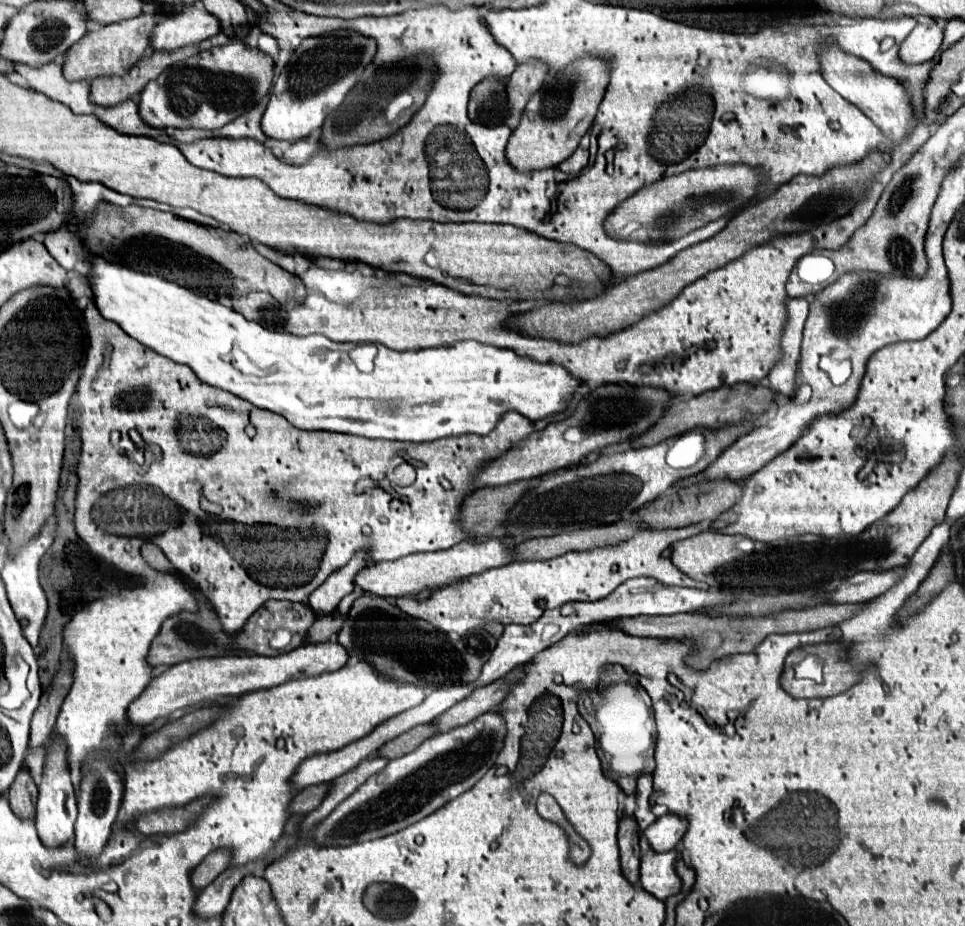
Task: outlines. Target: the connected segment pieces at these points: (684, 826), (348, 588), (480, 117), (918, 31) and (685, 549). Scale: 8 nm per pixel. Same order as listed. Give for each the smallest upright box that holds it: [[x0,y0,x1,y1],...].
[[642,813,688,851],[310,551,368,615],[468,79,510,125],[900,15,946,63],[672,531,744,581]]

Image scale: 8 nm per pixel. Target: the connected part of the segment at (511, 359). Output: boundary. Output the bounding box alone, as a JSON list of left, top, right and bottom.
[90,257,580,443]

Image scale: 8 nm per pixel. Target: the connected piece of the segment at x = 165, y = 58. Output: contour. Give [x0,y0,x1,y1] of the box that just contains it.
[90,43,200,105]

